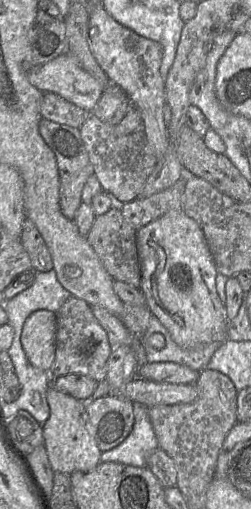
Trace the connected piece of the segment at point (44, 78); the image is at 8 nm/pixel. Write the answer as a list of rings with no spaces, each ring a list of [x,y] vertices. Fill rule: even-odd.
[[[67,52],[53,60],[28,69],[31,85],[42,92],[53,92],[73,104],[92,111],[105,88]]]

